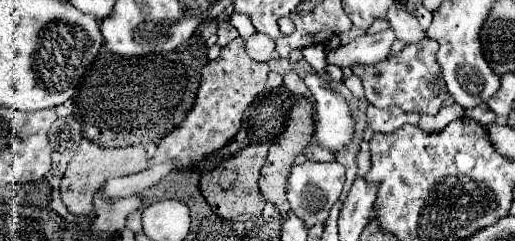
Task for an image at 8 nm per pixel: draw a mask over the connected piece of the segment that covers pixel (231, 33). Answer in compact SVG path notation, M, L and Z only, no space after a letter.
M221 21L219 23L219 31L217 31L217 45L225 47L229 41L233 41L237 37L237 29L229 23L229 21Z

